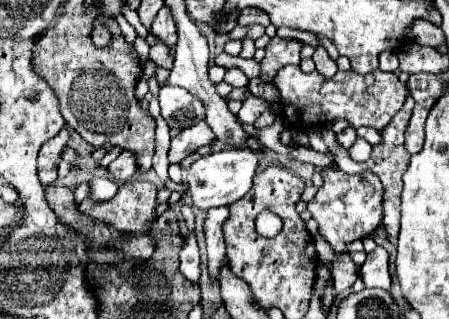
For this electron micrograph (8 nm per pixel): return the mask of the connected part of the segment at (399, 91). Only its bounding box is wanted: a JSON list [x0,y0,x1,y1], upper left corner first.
[272,65,408,131]

